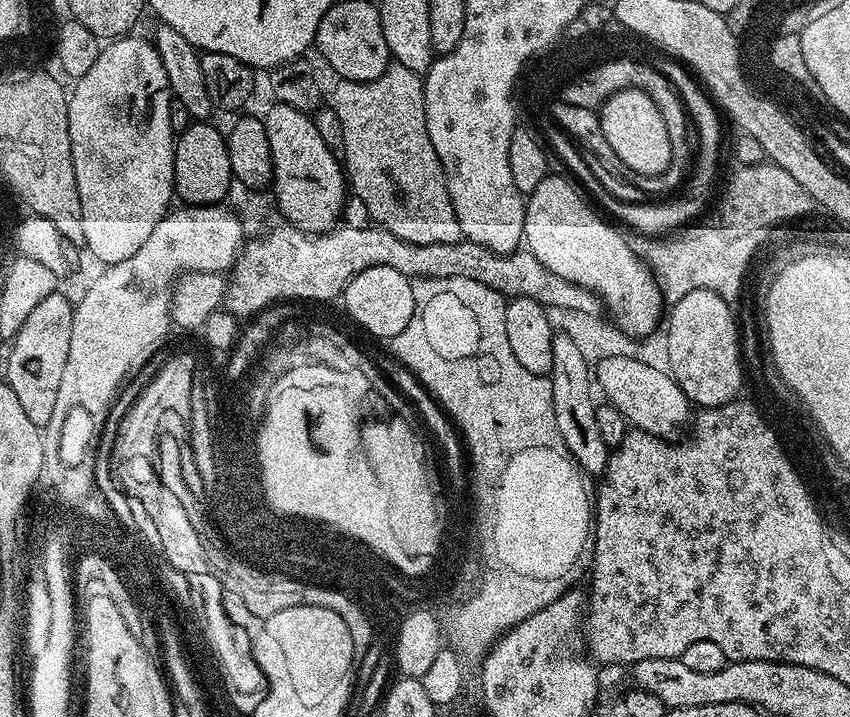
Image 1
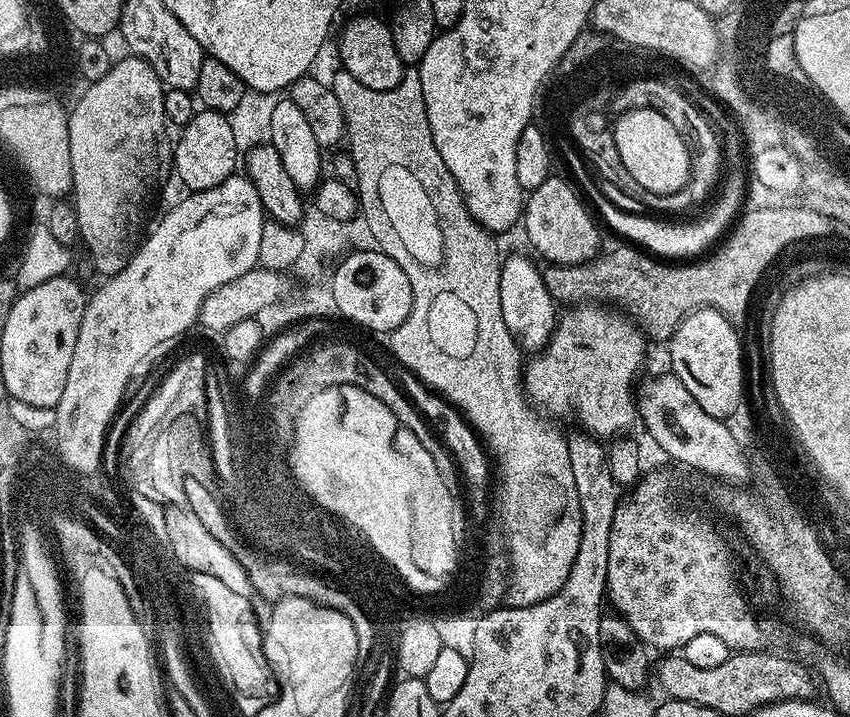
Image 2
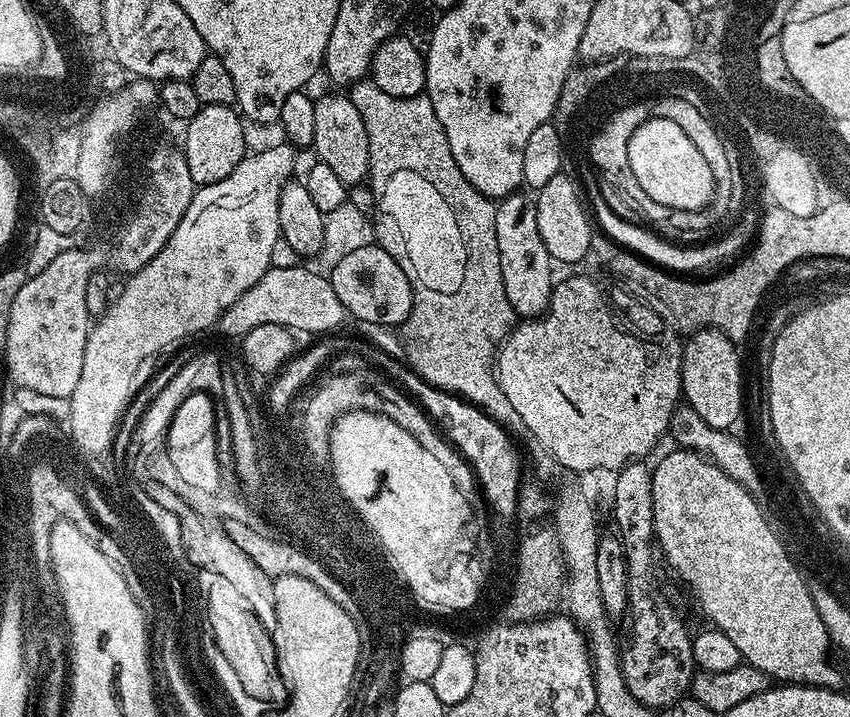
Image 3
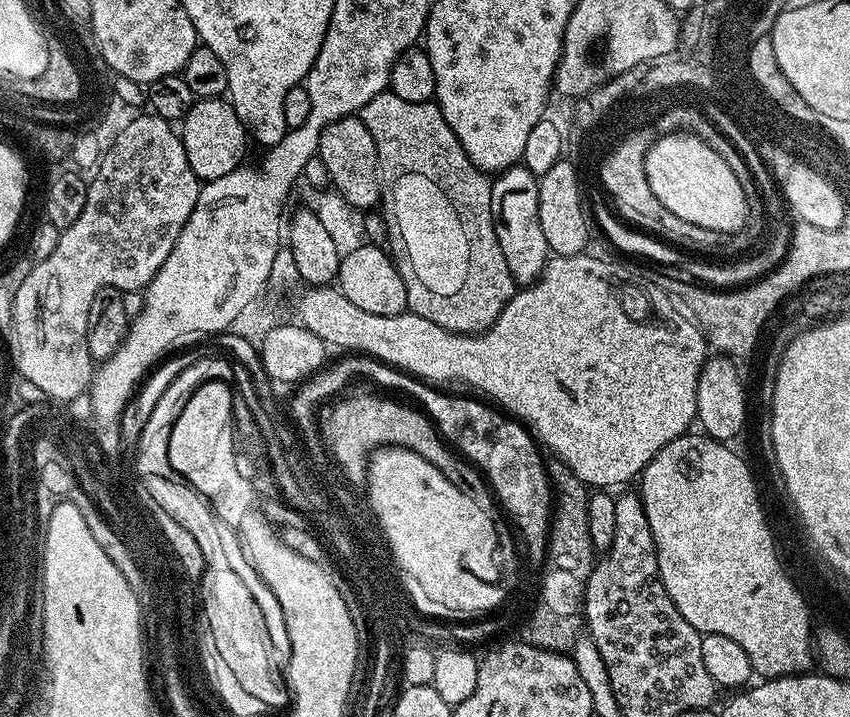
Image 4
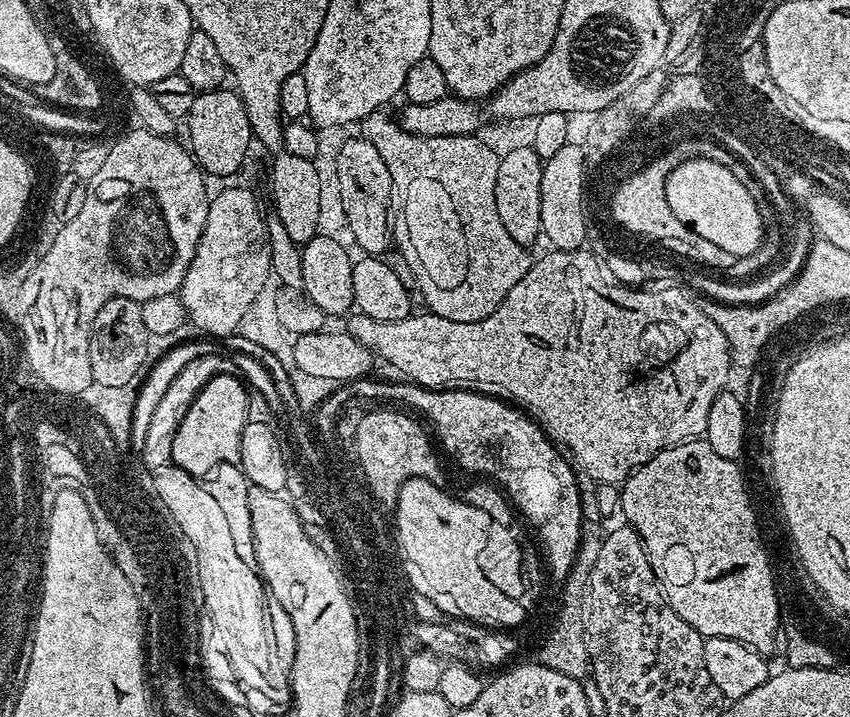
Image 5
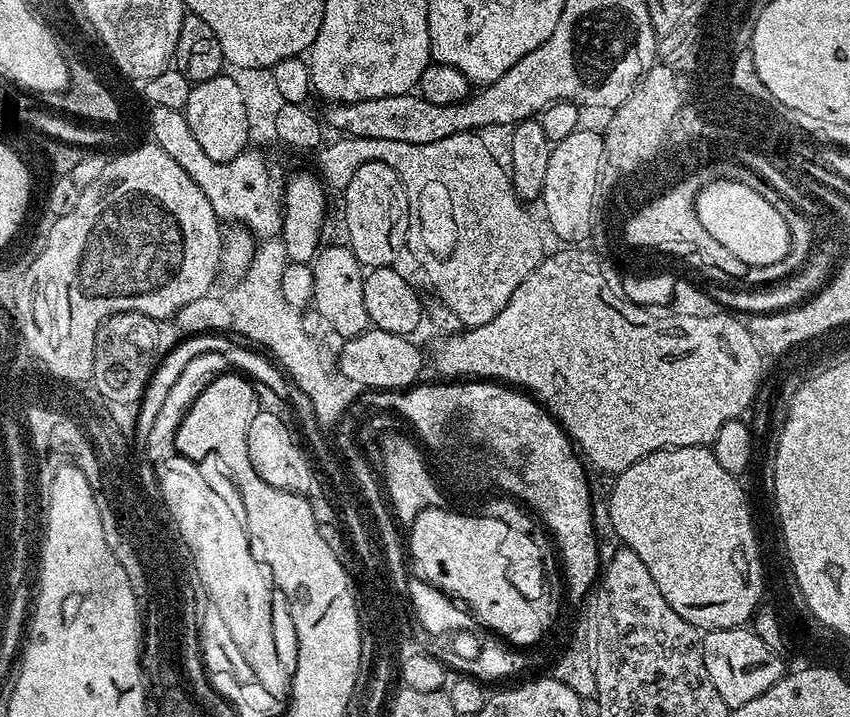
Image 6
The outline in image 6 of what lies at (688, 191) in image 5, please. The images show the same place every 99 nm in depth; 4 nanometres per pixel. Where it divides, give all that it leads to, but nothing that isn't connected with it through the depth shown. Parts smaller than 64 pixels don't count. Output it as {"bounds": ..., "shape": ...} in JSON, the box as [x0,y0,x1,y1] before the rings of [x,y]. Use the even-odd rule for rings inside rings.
{"bounds":[696,180,791,268],"shape":[[[734,180],[712,181],[696,194],[696,217],[712,237],[749,268],[780,263],[790,248],[791,229],[783,214],[750,185]]]}

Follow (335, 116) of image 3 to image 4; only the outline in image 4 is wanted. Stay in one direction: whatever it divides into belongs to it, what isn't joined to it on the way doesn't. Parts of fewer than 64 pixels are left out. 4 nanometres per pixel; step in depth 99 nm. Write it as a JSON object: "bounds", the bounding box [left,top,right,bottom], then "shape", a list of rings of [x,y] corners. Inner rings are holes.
{"bounds":[318,115,382,210],"shape":[[[359,115],[347,116],[341,120],[335,120],[333,124],[327,124],[320,135],[318,155],[325,163],[331,187],[339,192],[342,198],[349,202],[350,206],[367,210],[367,208],[372,208],[379,202],[380,188],[382,192],[382,169],[378,150],[374,146],[374,138],[370,138],[370,130],[366,130],[366,126],[361,122]]]}

